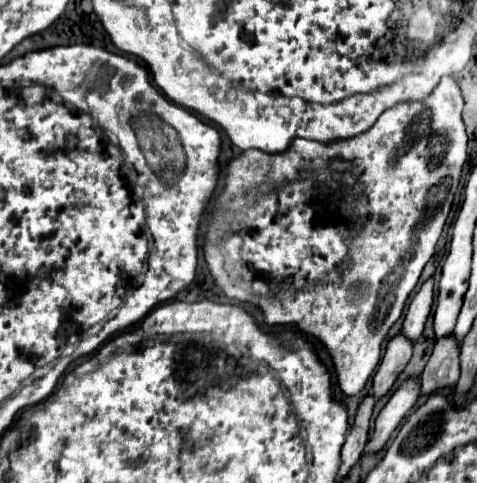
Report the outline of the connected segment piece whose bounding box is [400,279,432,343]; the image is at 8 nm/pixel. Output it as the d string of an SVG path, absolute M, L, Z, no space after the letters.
M428 279L420 291L414 295L410 307L408 307L408 313L404 317L404 323L402 323L402 329L400 333L410 339L412 343L420 337L420 333L424 331L424 323L430 315L430 307L432 307L432 279Z

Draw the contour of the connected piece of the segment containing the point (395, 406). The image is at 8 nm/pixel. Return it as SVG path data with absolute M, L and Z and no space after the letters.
M410 379L390 397L390 401L384 405L384 409L376 417L376 427L372 437L366 441L364 453L376 455L386 447L392 431L398 427L398 423L406 417L406 413L416 403L418 393L420 393L420 383L416 379Z

